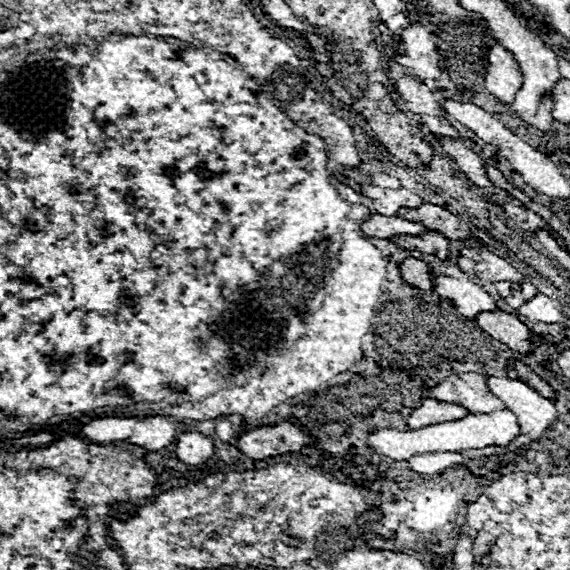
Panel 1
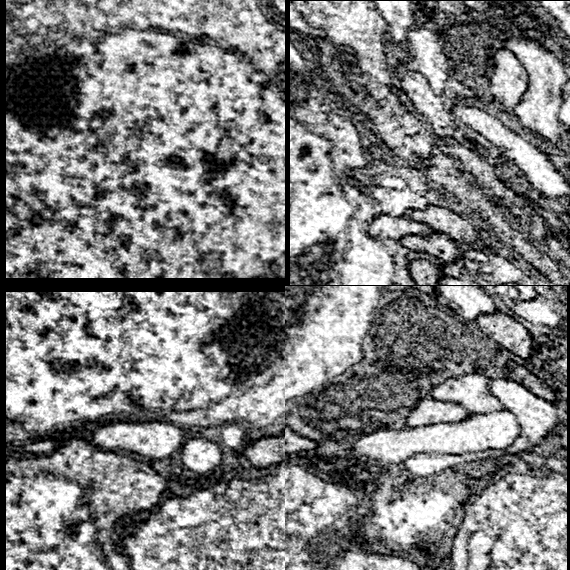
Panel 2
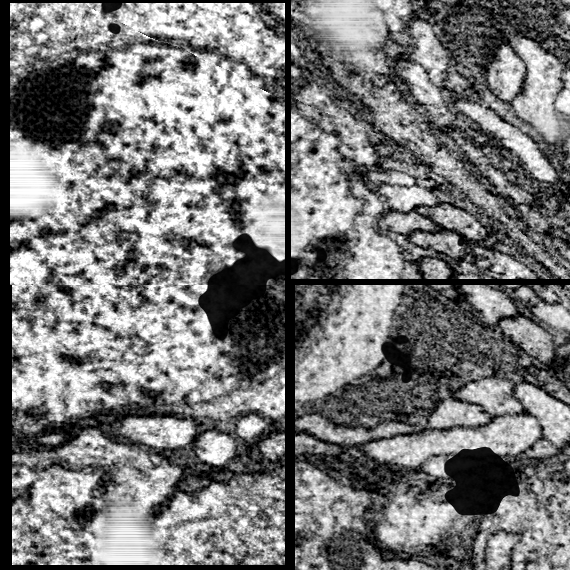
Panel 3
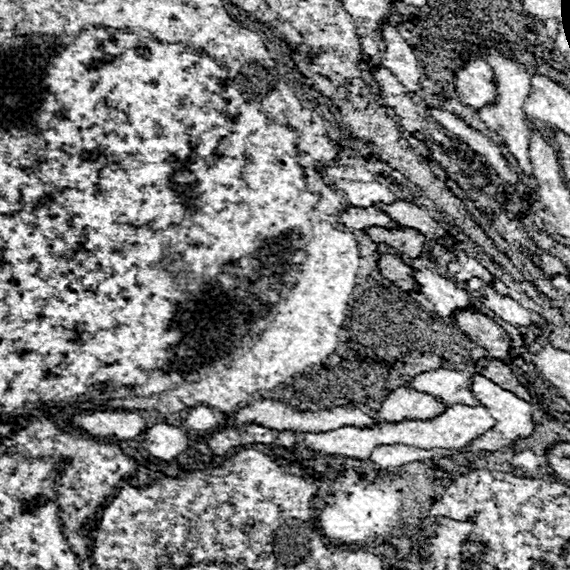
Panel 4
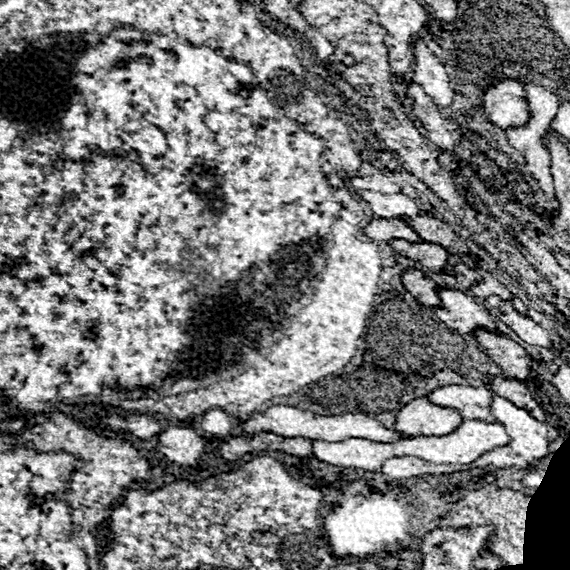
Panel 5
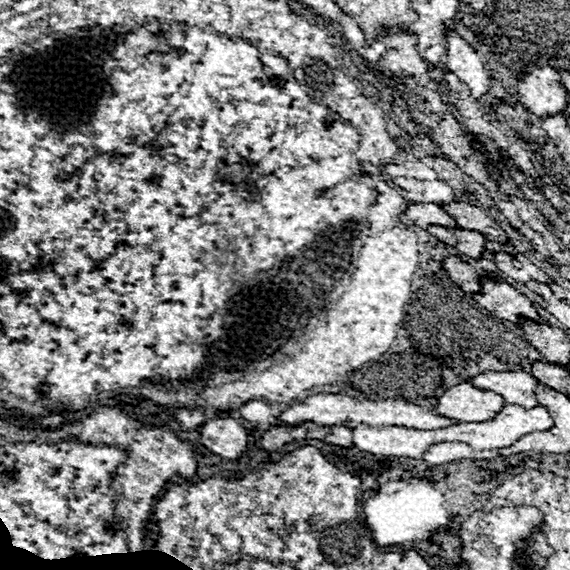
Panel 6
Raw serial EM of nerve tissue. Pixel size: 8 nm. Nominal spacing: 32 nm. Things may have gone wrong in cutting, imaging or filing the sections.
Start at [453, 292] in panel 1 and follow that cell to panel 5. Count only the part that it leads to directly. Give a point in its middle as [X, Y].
[457, 309]

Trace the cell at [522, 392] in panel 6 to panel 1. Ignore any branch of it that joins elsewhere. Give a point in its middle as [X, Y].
[469, 390]

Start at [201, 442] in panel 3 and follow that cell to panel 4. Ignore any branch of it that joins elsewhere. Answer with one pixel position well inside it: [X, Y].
[166, 442]

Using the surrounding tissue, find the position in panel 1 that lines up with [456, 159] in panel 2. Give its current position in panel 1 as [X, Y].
[452, 158]

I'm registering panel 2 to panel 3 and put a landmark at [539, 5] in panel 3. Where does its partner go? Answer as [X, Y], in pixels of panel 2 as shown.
[543, 16]

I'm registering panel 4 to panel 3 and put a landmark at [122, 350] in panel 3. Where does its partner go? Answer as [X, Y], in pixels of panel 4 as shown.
[70, 341]

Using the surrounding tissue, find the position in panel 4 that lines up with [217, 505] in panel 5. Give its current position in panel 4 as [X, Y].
[207, 501]

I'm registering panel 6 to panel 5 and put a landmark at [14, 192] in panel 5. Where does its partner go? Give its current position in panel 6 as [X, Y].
[49, 186]

